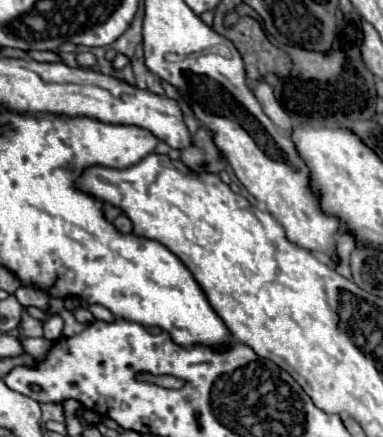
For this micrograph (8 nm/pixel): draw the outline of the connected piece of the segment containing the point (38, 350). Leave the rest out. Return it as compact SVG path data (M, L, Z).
M19 338L25 351L31 355L34 361L41 361L53 345L52 341L45 338Z

